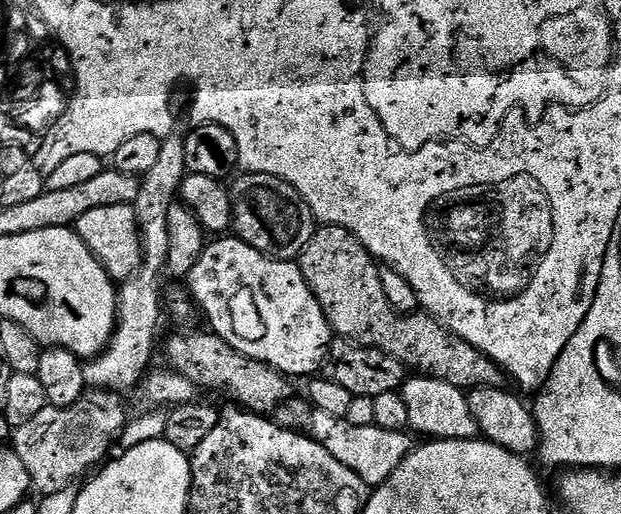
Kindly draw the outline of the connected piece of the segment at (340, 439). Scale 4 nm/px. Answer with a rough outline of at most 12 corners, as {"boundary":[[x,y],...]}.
{"boundary":[[291,399],[276,420],[306,430],[367,486],[412,451],[405,431],[352,426]]}

